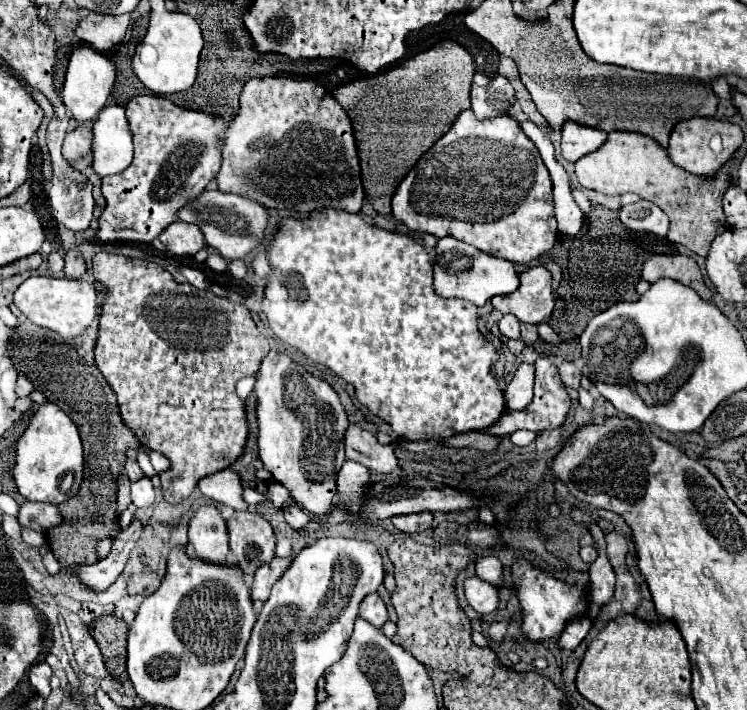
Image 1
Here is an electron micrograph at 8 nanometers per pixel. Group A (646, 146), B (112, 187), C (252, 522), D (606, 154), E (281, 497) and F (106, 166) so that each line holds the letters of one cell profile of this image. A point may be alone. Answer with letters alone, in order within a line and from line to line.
A D
B
C
E
F

